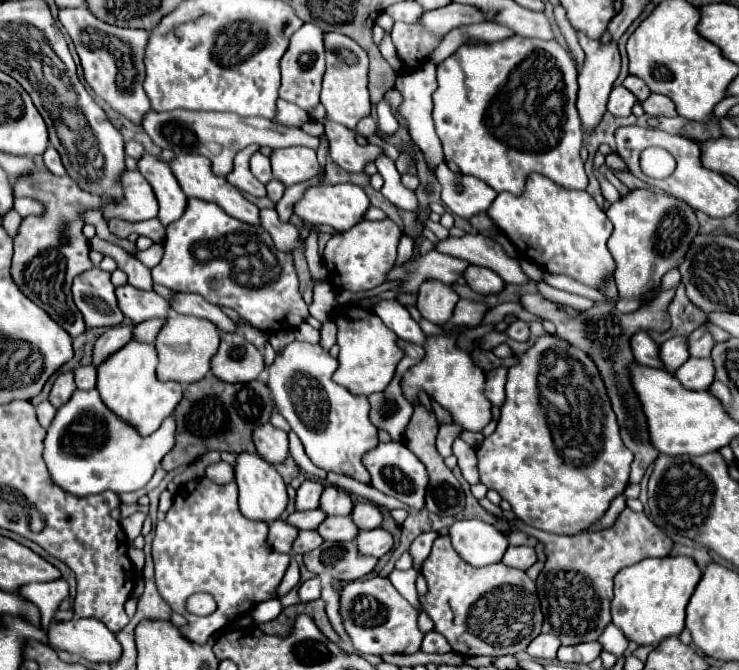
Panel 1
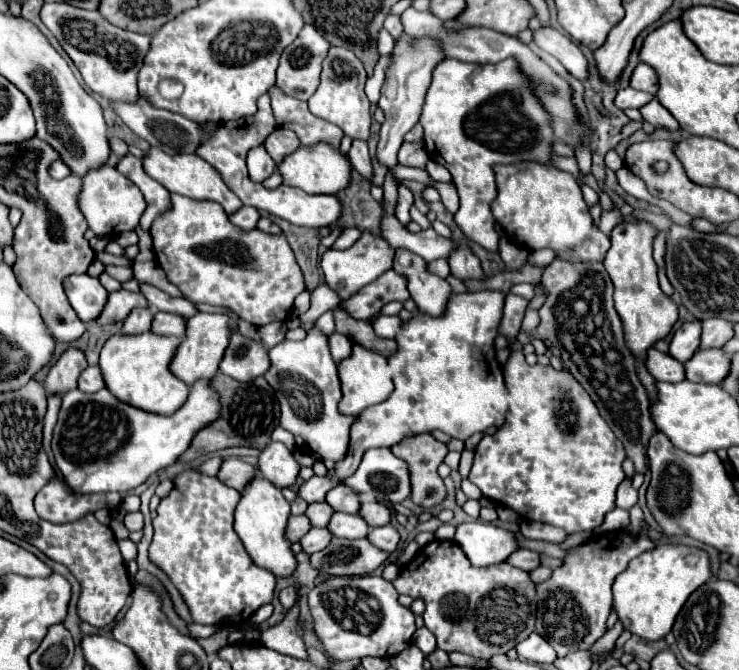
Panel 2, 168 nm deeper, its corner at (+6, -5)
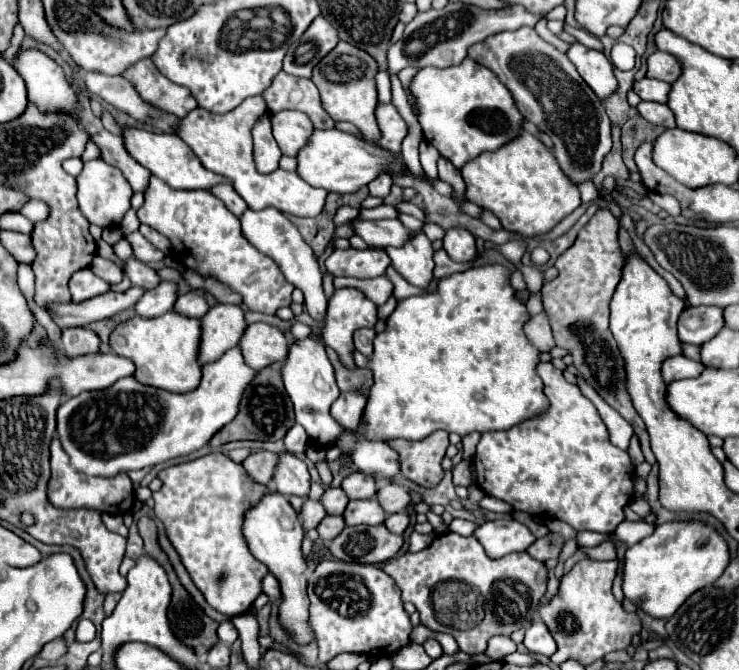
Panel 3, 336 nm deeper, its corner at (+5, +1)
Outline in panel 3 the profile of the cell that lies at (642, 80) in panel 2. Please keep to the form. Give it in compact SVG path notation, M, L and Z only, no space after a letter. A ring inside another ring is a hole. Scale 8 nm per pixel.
M654 52L648 58L646 78L658 78L662 82L674 82L680 76L680 64L674 56L666 52Z

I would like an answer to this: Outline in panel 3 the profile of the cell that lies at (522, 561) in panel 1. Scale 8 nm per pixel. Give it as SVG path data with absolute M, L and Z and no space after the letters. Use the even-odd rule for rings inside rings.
M548 534L546 538L536 540L526 552L528 552L532 558L544 562L544 560L548 560L548 558L558 558L562 544L564 544L564 538L562 538L562 536L558 536L558 534Z

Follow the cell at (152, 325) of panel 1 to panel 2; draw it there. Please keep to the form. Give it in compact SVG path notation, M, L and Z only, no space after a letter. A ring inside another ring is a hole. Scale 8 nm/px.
M157 312L155 318L153 318L153 324L151 324L151 332L163 334L163 336L183 338L185 336L185 326L187 326L187 320L177 318L177 314Z

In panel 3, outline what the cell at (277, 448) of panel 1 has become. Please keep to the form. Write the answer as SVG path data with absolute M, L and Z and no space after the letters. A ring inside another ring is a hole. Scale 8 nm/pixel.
M288 450L278 452L272 486L278 492L282 492L284 496L298 494L304 498L310 490L310 474L306 470L306 464L300 458L296 458L294 454L290 454Z

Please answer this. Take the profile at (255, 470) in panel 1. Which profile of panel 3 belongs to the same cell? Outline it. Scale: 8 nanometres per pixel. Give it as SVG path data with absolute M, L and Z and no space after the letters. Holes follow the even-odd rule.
M276 490L266 492L252 508L244 514L242 532L246 538L246 544L256 560L266 564L266 568L278 578L282 588L282 604L280 604L280 622L284 628L290 630L294 640L298 644L308 644L314 640L314 634L310 632L310 626L306 626L308 616L308 596L306 596L306 578L302 576L306 570L306 560L302 556L302 538L304 530L298 520L298 512L290 506L288 498Z

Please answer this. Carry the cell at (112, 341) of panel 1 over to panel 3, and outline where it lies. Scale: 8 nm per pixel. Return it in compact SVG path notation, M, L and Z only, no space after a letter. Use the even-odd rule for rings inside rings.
M162 282L154 292L144 292L134 310L140 318L158 318L172 310L176 298L176 286L172 282Z

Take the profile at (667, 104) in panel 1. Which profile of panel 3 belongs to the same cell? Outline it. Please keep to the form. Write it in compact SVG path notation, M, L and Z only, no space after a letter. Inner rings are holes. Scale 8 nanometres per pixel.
M640 102L638 104L638 112L650 124L658 124L658 126L664 126L664 128L676 128L674 112L668 108L668 104L660 104L660 102Z

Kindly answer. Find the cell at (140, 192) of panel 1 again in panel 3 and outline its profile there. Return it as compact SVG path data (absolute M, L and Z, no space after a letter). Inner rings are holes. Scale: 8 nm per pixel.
M102 158L88 160L88 162L84 162L84 170L78 174L76 184L78 184L76 198L78 198L80 212L90 224L96 224L100 228L120 226L124 214L130 210L130 198L134 192L132 192L128 180L122 176L122 172L118 172L118 168L112 168Z

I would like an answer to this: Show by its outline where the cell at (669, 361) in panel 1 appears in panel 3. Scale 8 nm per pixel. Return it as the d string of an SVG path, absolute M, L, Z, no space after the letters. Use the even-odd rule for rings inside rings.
M698 306L686 308L678 320L678 338L682 344L704 344L722 328L722 308Z

